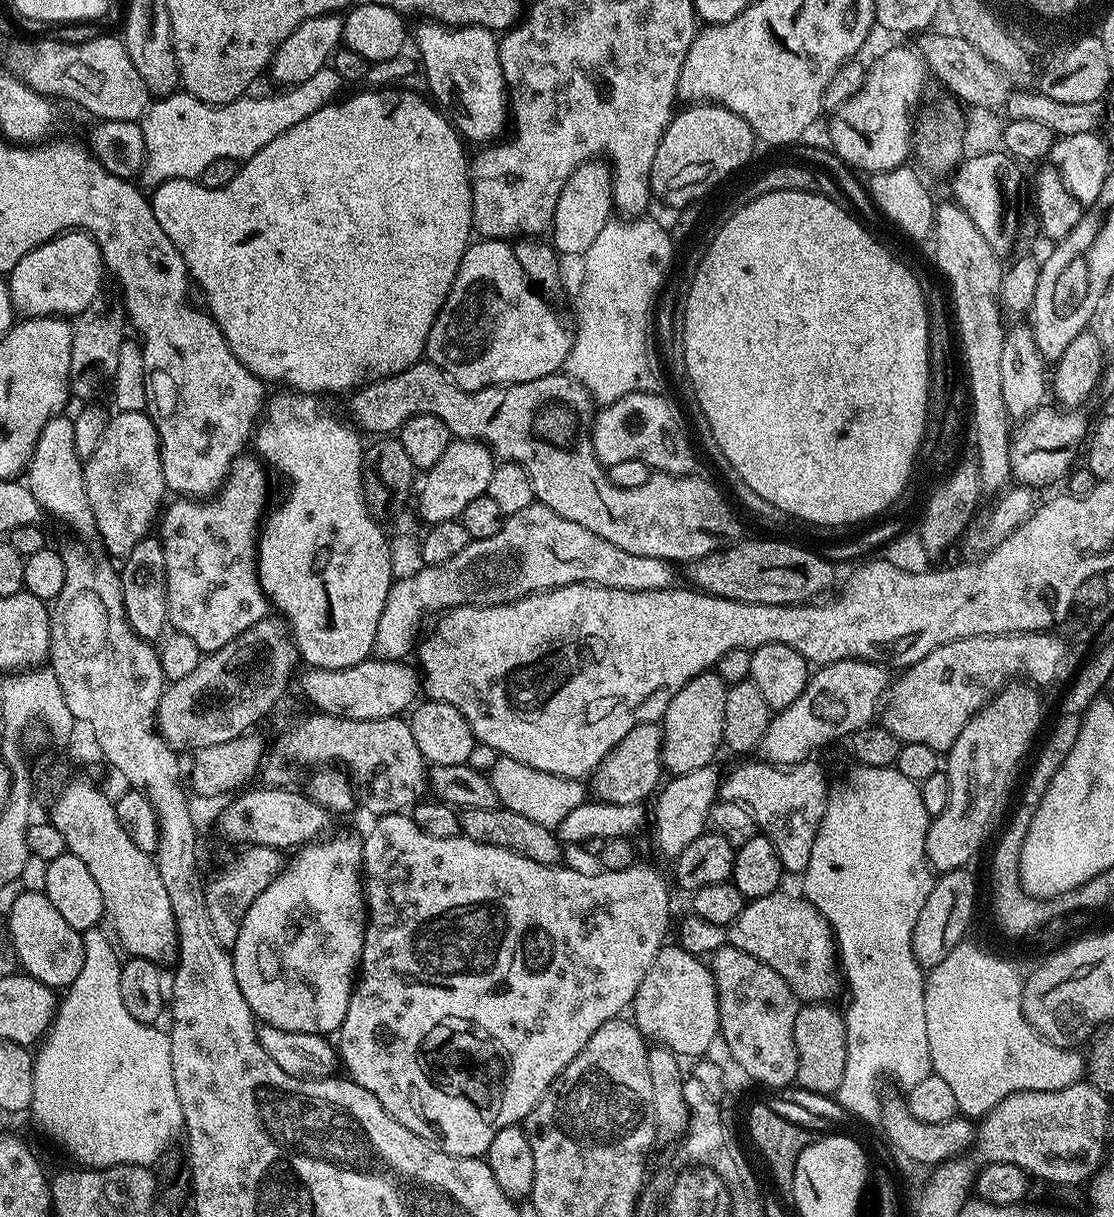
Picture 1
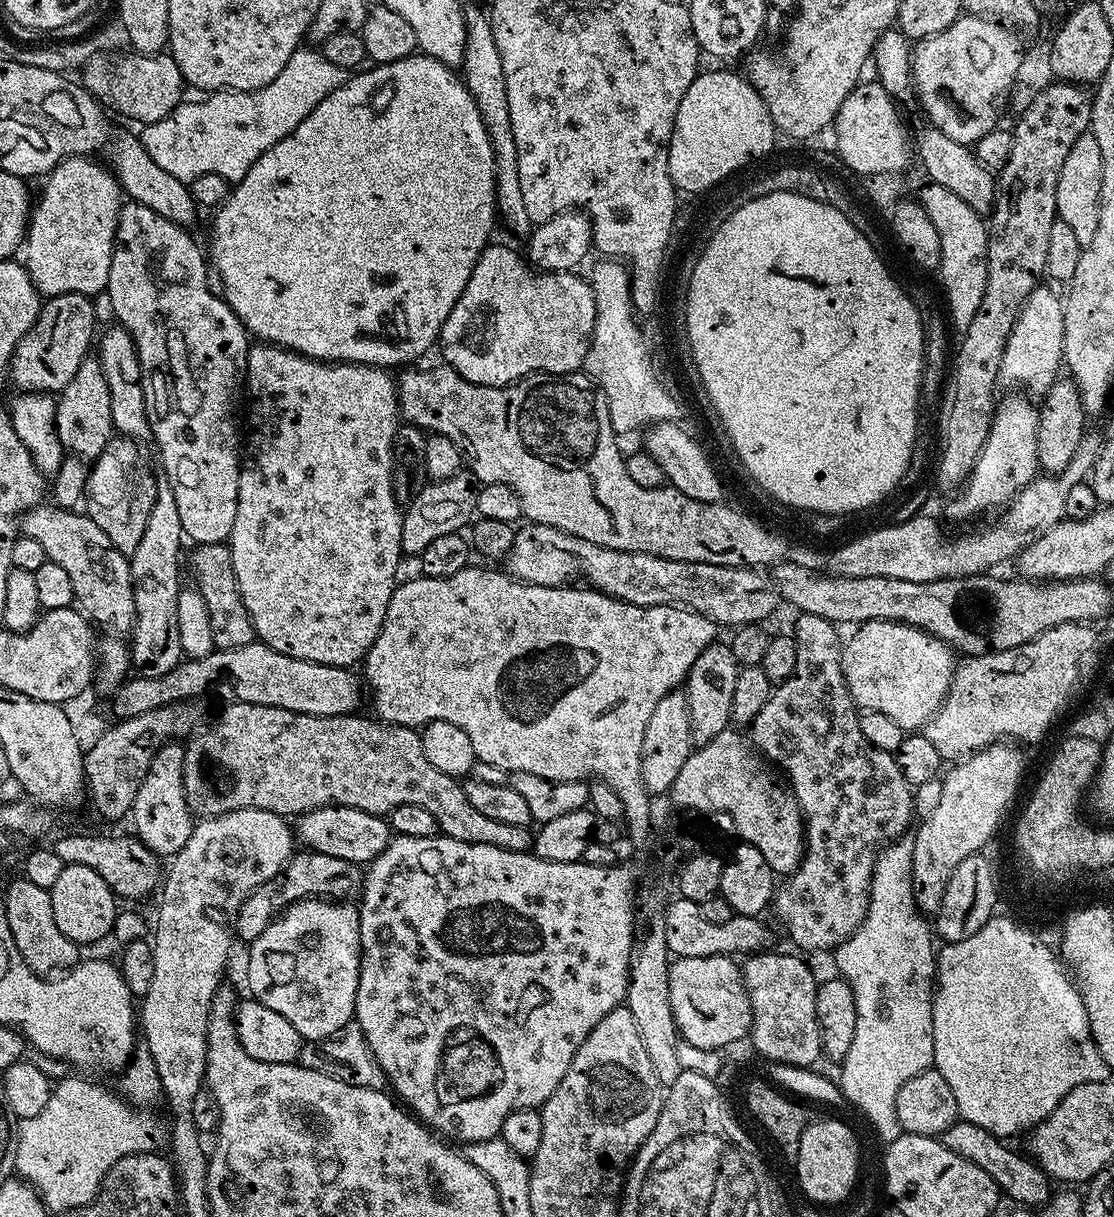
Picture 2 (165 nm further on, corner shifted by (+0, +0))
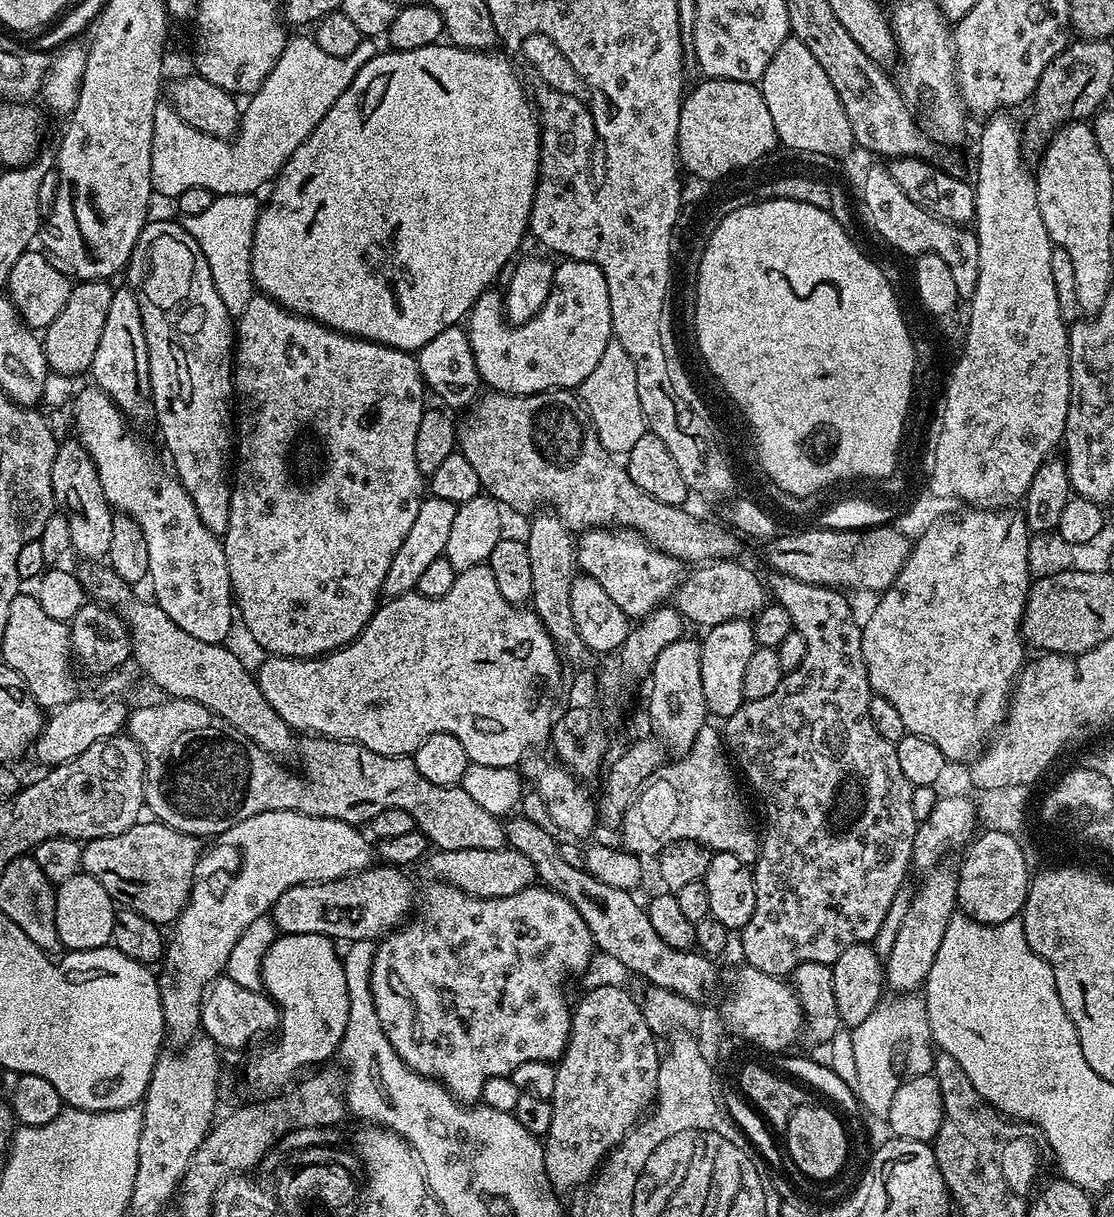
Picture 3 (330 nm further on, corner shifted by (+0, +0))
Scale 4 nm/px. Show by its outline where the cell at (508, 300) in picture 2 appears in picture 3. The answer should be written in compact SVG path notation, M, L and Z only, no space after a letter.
M581 260L557 263L546 306L525 324L508 323L499 291L483 292L466 317L466 331L480 379L491 391L525 396L551 388L579 389L614 338L604 271Z

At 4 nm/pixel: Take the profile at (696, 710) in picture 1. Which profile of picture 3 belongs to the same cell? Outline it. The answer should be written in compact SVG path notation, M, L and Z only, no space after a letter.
M727 620L707 629L702 636L702 690L706 693L706 706L713 717L727 718L734 714L745 702L742 694L742 681L746 675L746 666L754 650L758 647L752 629L753 621Z

